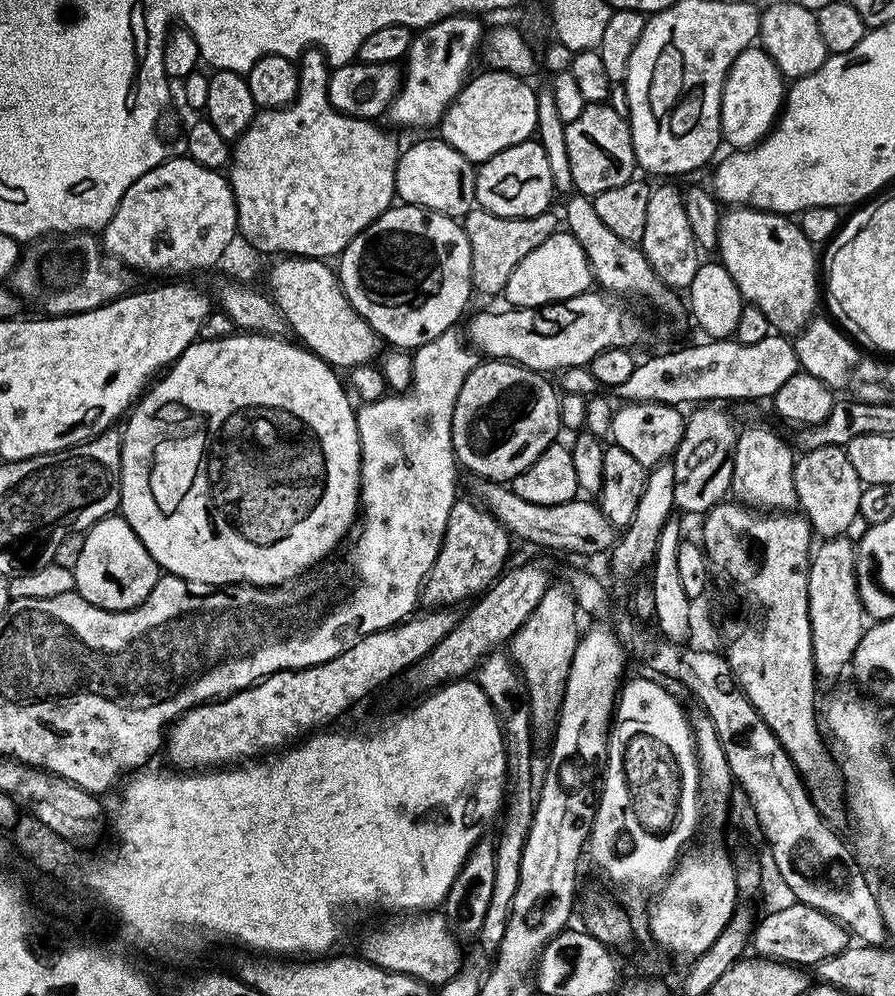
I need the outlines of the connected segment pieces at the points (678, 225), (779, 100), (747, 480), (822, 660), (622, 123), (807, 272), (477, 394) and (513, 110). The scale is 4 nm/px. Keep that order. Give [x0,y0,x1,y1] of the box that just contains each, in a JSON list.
[[638,182,702,290],[720,46,786,150],[731,424,797,510],[808,538,866,681],[564,103,637,198],[718,206,817,334],[452,358,562,482],[438,70,537,166]]

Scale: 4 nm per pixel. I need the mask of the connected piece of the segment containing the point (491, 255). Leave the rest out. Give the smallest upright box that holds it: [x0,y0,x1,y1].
[462,206,558,297]

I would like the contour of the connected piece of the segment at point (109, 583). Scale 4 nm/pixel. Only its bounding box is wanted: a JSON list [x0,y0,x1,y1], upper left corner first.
[76,514,162,612]

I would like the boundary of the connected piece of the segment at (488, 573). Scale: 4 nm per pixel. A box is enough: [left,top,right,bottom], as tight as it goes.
[422,498,510,606]

